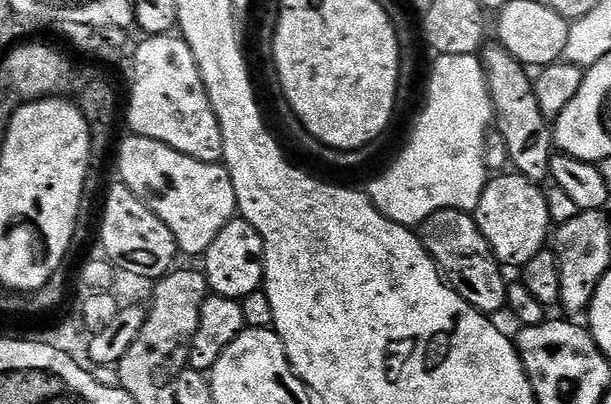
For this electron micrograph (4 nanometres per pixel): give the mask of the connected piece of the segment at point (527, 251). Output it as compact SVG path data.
M516 173L494 174L486 182L483 193L479 197L475 218L479 225L479 233L483 233L483 237L491 245L493 255L498 263L506 268L524 268L525 264L531 261L531 257L535 257L535 253L539 253L546 246L545 238L548 235L550 238L551 235L551 220L547 213L545 191L538 184L534 183L533 180L528 179L526 175L518 175Z

